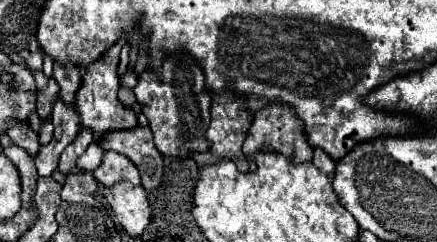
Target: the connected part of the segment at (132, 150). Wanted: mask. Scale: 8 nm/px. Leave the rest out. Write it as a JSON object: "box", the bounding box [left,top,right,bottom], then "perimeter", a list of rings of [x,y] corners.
{"box":[98,126,164,190],"perimeter":[[[148,126],[128,128],[124,132],[110,132],[108,136],[102,136],[98,144],[104,150],[114,150],[128,156],[140,170],[142,186],[146,190],[154,190],[162,184],[164,164],[160,152],[154,146],[154,138]]]}

